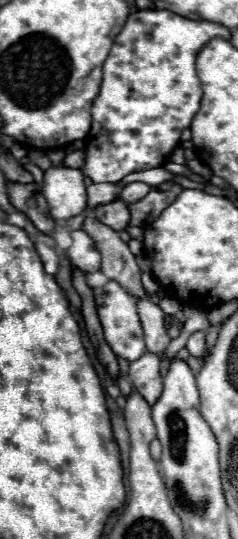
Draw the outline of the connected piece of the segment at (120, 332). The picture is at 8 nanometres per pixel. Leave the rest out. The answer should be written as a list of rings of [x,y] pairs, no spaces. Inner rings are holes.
[[[110,280],[102,288],[94,288],[94,302],[96,302],[100,322],[102,322],[104,338],[110,344],[110,348],[114,350],[114,354],[128,362],[138,360],[146,352],[142,324],[140,324],[140,316],[138,316],[138,298],[132,296],[130,292],[126,292],[116,280]]]

